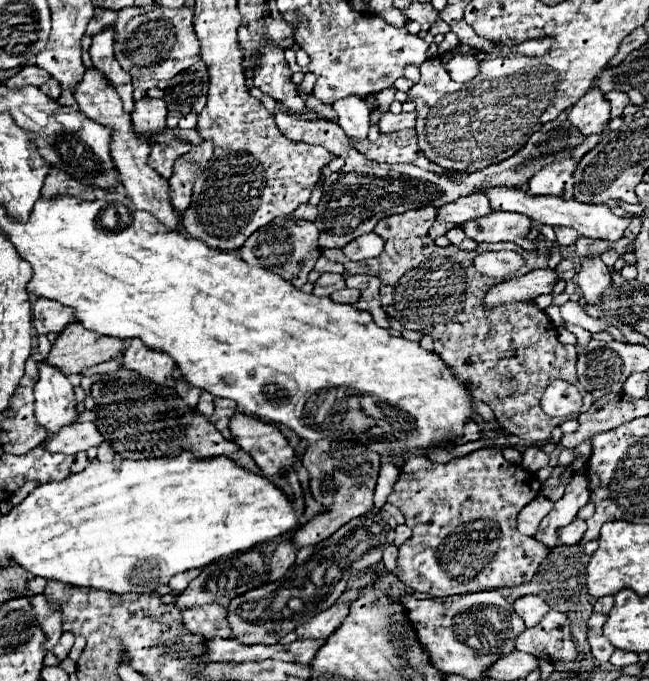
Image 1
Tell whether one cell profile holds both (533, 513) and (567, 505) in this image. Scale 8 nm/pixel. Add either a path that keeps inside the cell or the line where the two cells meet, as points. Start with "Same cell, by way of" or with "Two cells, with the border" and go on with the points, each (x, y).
Two cells, with the border (534, 536), (534, 534), (538, 531), (541, 521), (543, 521), (543, 519), (549, 514), (549, 511), (551, 511), (554, 503)

